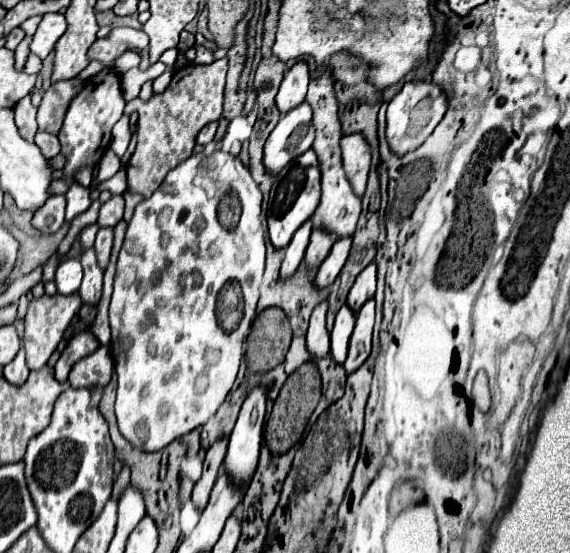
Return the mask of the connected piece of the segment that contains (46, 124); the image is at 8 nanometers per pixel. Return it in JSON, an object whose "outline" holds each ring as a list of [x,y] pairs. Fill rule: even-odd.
{"outline":[[[69,79],[69,81],[57,81],[53,83],[45,93],[43,101],[37,109],[37,123],[39,131],[57,133],[63,125],[65,111],[69,107],[69,101],[81,91],[81,79]]]}

